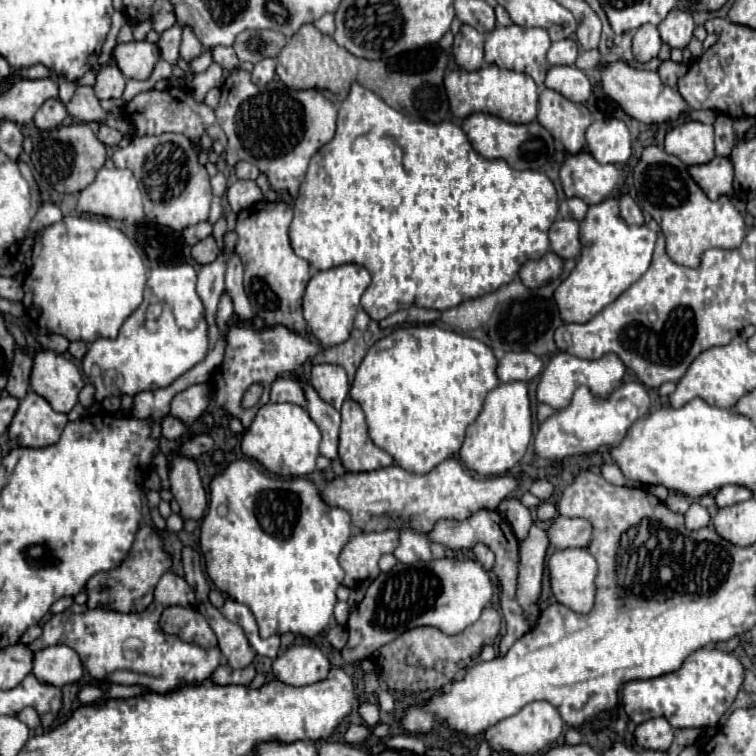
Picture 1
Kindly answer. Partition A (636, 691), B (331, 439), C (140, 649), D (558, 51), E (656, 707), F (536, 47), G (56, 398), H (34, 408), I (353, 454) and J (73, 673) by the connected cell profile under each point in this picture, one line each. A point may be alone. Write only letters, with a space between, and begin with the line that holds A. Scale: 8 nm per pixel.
A E
B
C
D
F
G
H
I
J

